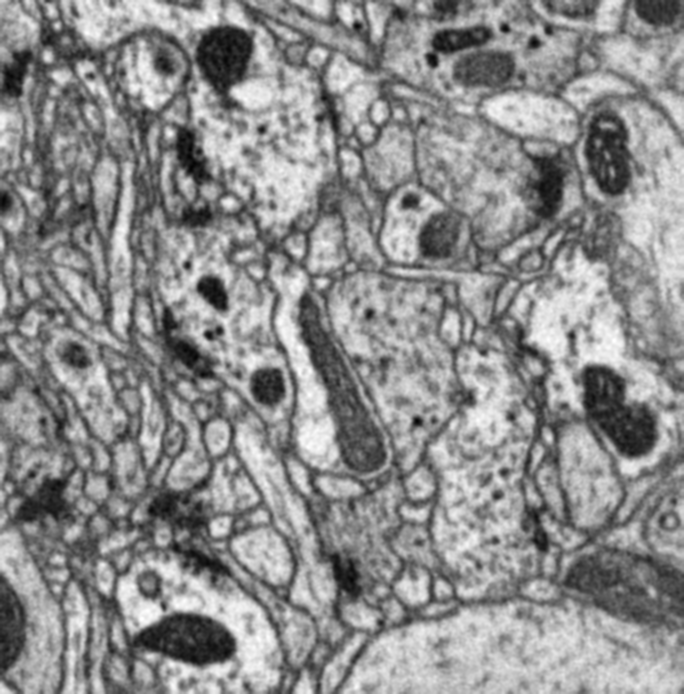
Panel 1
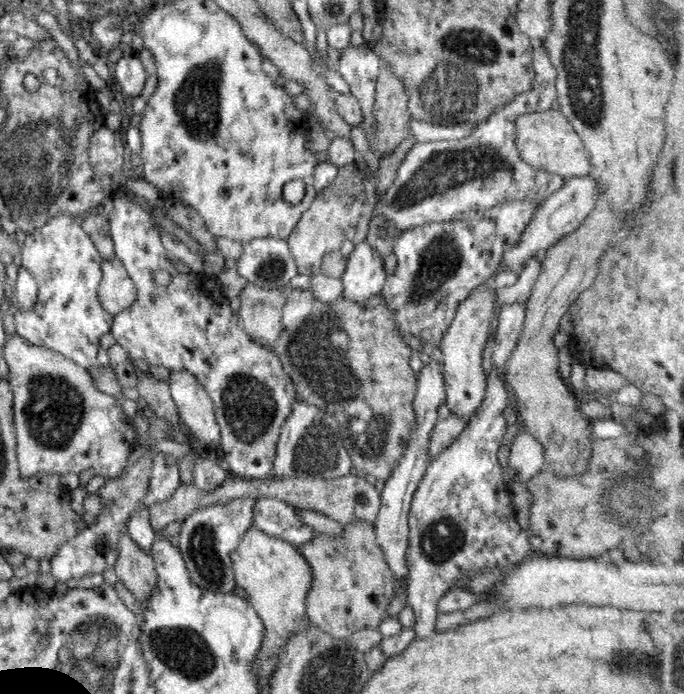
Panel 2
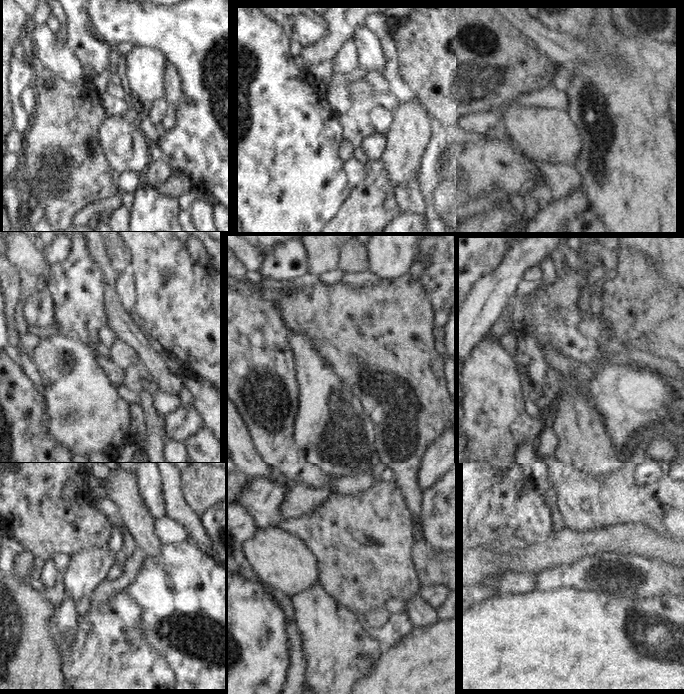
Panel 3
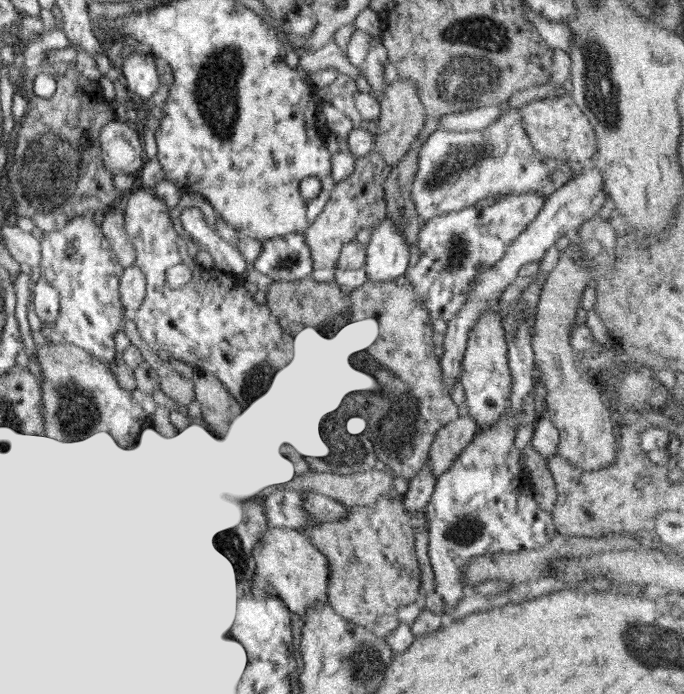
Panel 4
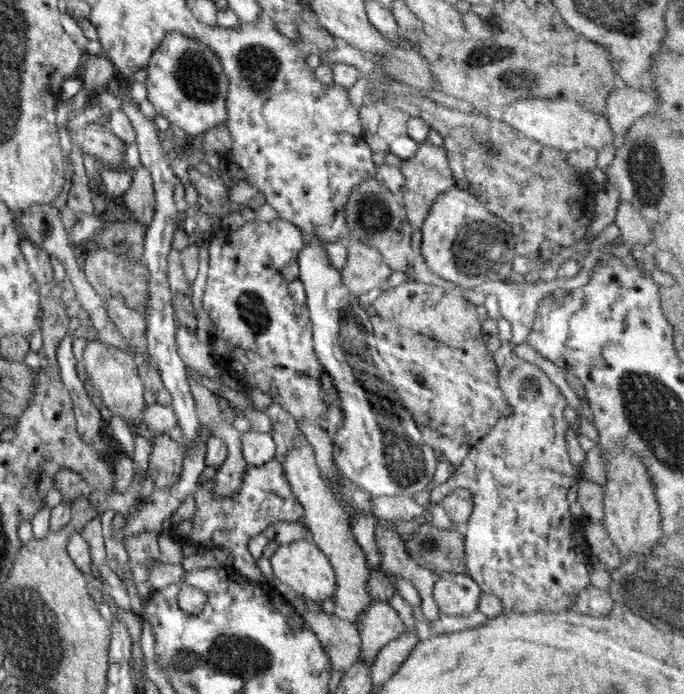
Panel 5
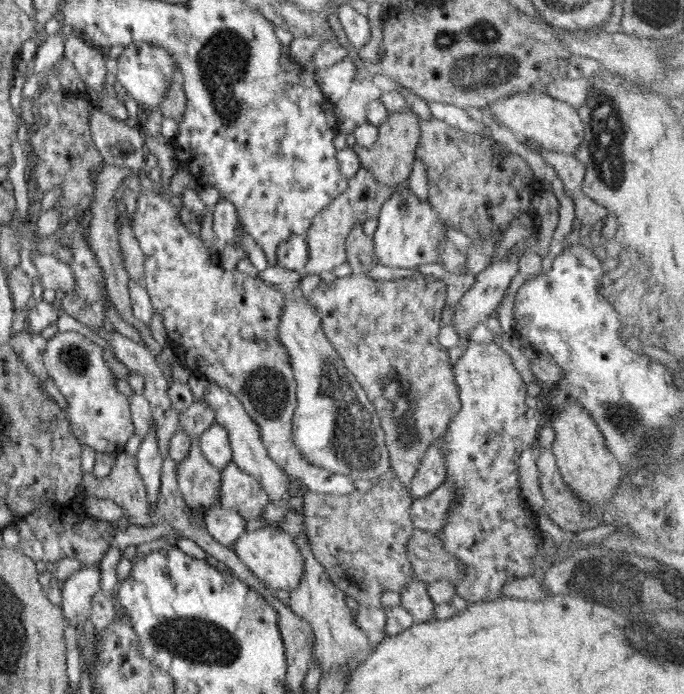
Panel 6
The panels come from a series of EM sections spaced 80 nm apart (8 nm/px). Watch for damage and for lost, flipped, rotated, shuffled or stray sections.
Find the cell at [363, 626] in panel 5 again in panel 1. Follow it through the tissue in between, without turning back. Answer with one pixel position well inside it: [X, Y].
[355, 614]

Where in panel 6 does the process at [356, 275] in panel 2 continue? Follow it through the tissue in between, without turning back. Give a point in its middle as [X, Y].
[410, 234]

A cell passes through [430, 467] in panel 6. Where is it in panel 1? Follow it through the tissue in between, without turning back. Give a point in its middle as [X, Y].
[421, 485]

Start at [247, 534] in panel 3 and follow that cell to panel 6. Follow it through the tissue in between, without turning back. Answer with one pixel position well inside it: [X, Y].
[225, 526]

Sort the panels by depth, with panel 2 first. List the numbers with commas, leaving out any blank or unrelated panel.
2, 4, 3, 6, 1, 5

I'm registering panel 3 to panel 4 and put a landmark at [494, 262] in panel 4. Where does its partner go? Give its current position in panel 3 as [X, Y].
[496, 268]

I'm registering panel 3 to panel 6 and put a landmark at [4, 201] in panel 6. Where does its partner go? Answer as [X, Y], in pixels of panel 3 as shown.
[7, 201]

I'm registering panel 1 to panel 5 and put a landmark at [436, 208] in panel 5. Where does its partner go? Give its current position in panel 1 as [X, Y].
[399, 193]

